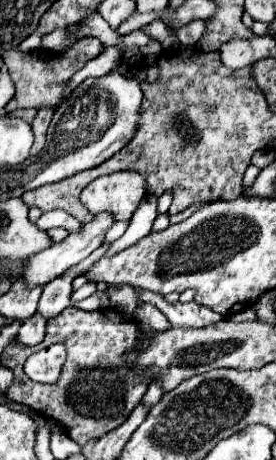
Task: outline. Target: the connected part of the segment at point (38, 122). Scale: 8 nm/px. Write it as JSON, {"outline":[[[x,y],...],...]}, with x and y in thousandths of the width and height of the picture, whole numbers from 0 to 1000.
{"outline":[[[156,233],[156,237],[134,237],[134,250],[112,263],[112,280],[120,280],[123,293],[123,311],[109,328],[112,339],[141,337],[156,326],[170,276],[185,267],[185,250],[192,250],[192,237],[185,233]]]}

